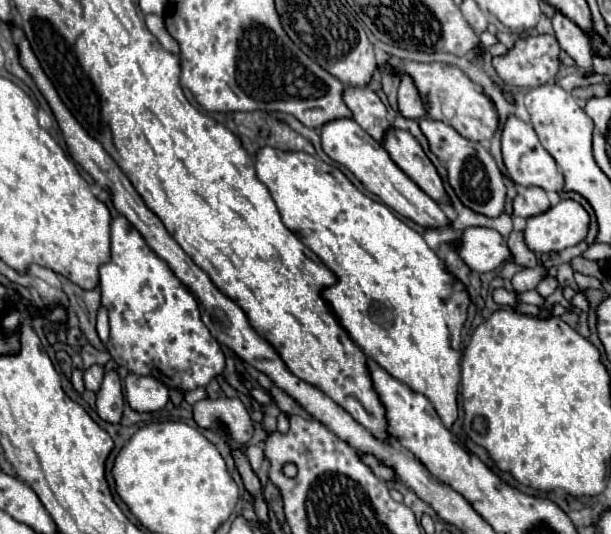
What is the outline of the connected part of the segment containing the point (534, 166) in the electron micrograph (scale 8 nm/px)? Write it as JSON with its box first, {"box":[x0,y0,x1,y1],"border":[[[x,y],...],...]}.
{"box":[502,116,564,192],"border":[[[514,116],[508,118],[508,122],[502,130],[502,156],[504,156],[508,176],[512,178],[514,184],[518,184],[518,186],[538,186],[546,192],[550,192],[550,190],[560,192],[564,188],[564,178],[562,178],[562,172],[558,170],[558,164],[544,150],[544,146],[538,142],[538,136],[536,136],[534,128],[528,126],[526,122],[514,118]]]}

